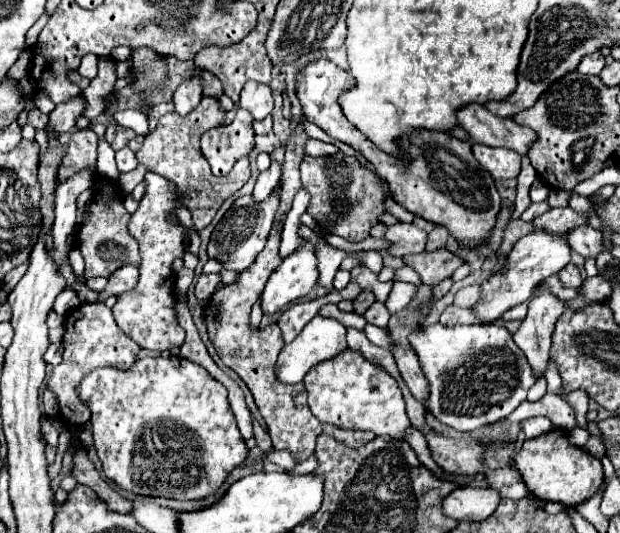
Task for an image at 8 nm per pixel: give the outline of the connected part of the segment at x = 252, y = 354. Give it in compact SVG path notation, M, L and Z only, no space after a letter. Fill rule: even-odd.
M274 225L272 233L268 237L268 245L258 253L256 263L238 273L238 279L232 285L224 285L220 289L216 289L212 293L212 297L208 299L210 305L206 305L206 313L204 313L204 323L210 335L210 341L218 353L218 357L222 359L222 363L226 367L230 367L232 371L236 371L240 375L240 379L248 385L248 389L254 395L254 401L260 409L260 415L264 417L274 449L286 449L292 453L292 457L302 463L306 461L312 453L314 453L314 445L318 435L328 433L344 443L346 447L362 447L368 441L372 441L374 433L370 431L346 431L346 429L338 429L326 423L320 423L312 413L310 407L306 403L306 389L304 383L296 383L296 385L282 385L276 377L274 377L274 365L278 359L280 349L284 347L282 335L278 327L266 327L262 331L252 331L248 325L250 319L250 311L252 305L256 303L256 295L262 293L264 283L268 281L270 273L282 263L280 257L280 241L282 241L282 227ZM290 409L296 409L296 413L290 419Z

